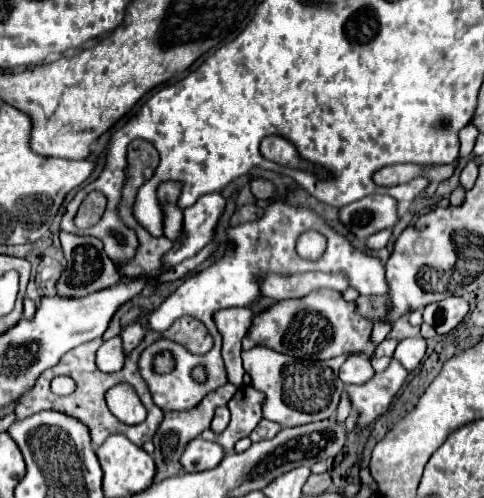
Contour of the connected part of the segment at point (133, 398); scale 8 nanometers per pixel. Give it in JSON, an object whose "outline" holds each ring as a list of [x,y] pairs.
{"outline":[[[116,384],[106,392],[110,412],[124,424],[140,424],[146,420],[146,408],[130,384]]]}

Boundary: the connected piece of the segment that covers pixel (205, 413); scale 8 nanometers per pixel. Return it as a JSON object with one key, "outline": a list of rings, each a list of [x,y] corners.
{"outline":[[[228,382],[228,384],[220,386],[218,390],[210,392],[208,396],[204,396],[202,404],[198,404],[198,406],[192,408],[192,410],[184,410],[184,412],[164,412],[164,414],[166,414],[166,416],[164,416],[164,422],[160,424],[160,428],[158,428],[158,432],[156,432],[154,440],[152,440],[154,446],[156,446],[156,450],[154,450],[156,480],[154,480],[154,482],[160,482],[160,480],[164,480],[164,478],[168,478],[168,476],[174,476],[174,474],[178,474],[178,472],[182,470],[182,466],[180,466],[178,460],[180,460],[180,456],[182,456],[186,444],[188,444],[192,438],[200,436],[206,428],[210,428],[214,410],[216,410],[218,406],[226,406],[228,400],[234,396],[236,390],[238,390],[238,388]]]}

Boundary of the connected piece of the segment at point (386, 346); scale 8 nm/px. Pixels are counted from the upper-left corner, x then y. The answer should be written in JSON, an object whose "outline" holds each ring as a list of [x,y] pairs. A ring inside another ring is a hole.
{"outline":[[[386,338],[386,340],[382,340],[380,344],[378,344],[378,348],[376,348],[376,354],[374,354],[374,358],[380,358],[380,356],[390,356],[392,358],[392,354],[394,354],[394,350],[396,350],[396,340],[390,340],[390,338]]]}

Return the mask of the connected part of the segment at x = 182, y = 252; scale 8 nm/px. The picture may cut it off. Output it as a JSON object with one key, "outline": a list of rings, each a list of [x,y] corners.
{"outline":[[[204,194],[194,206],[184,210],[184,234],[180,238],[180,248],[178,252],[168,252],[164,256],[164,264],[168,268],[196,256],[206,244],[214,240],[214,228],[218,226],[224,206],[226,200],[222,194]]]}

